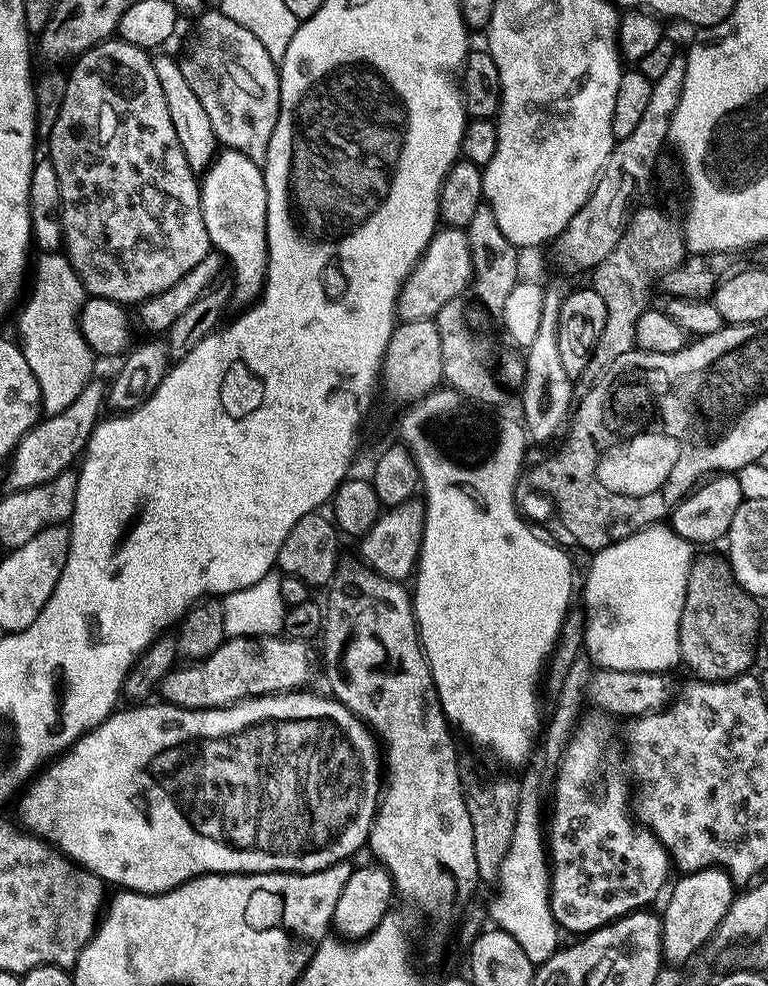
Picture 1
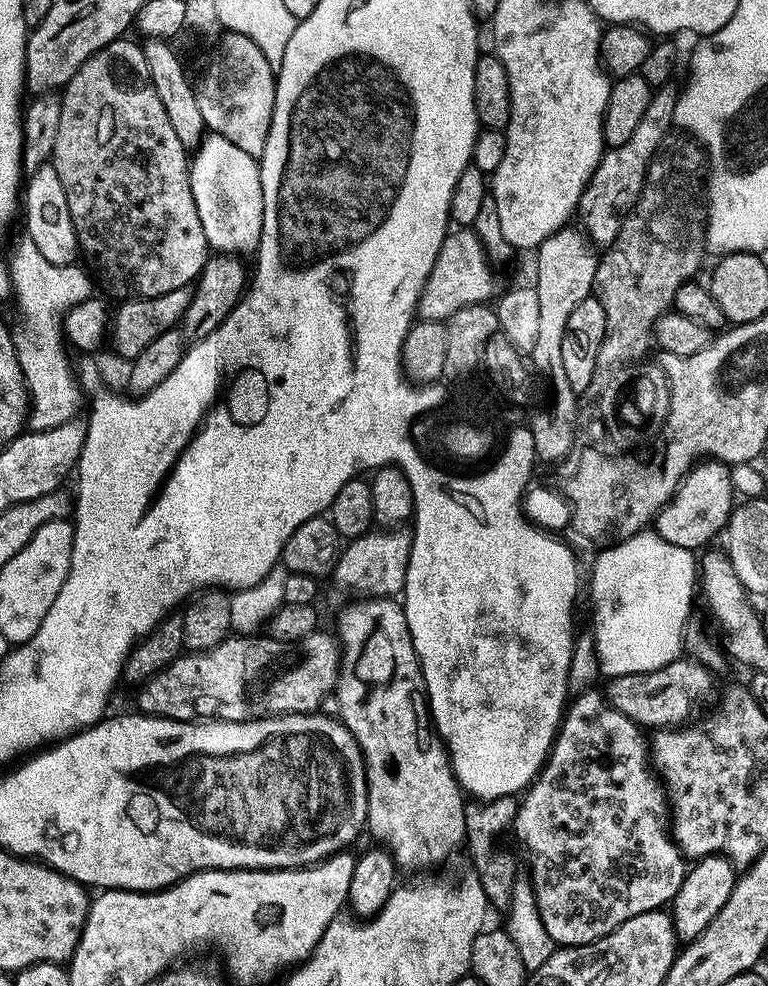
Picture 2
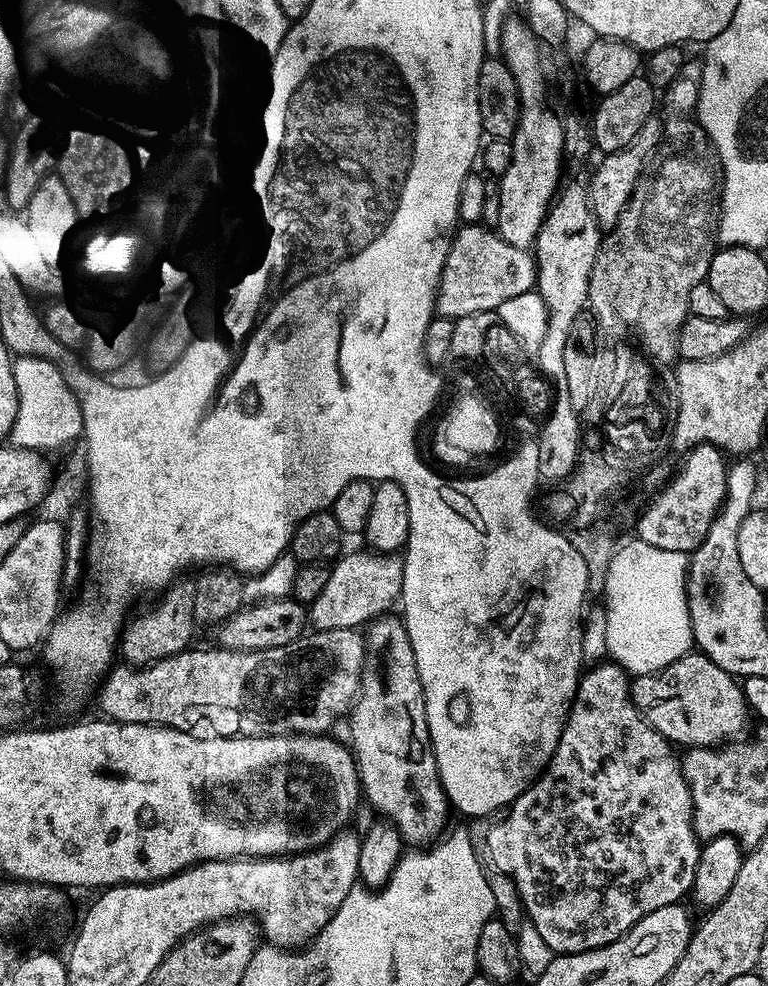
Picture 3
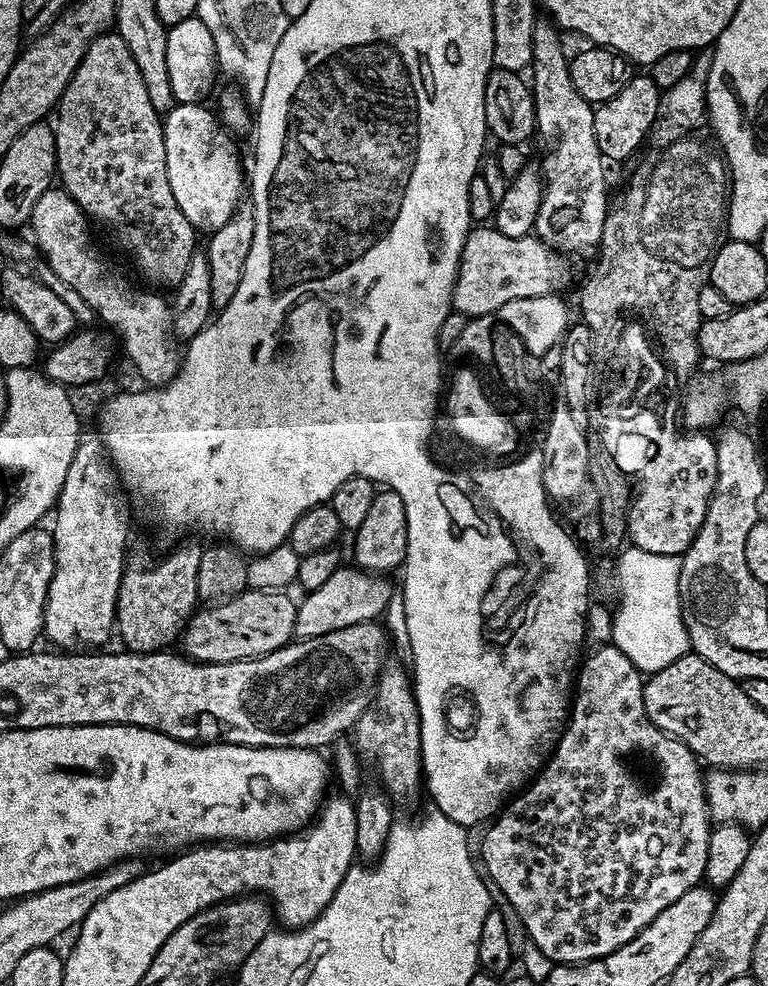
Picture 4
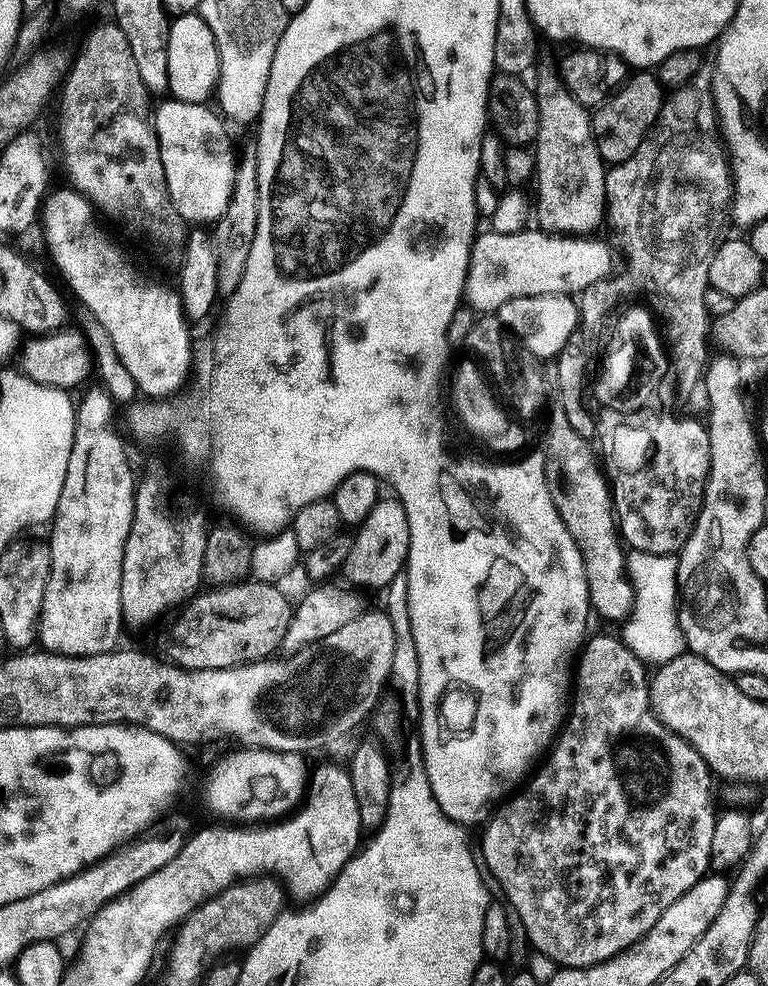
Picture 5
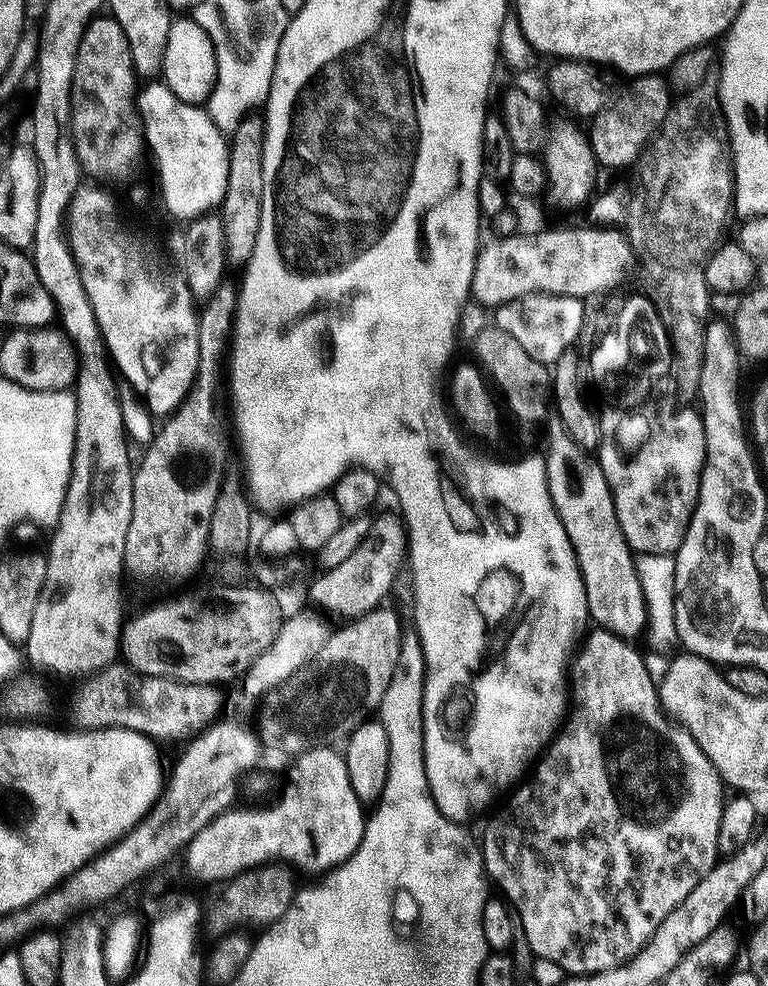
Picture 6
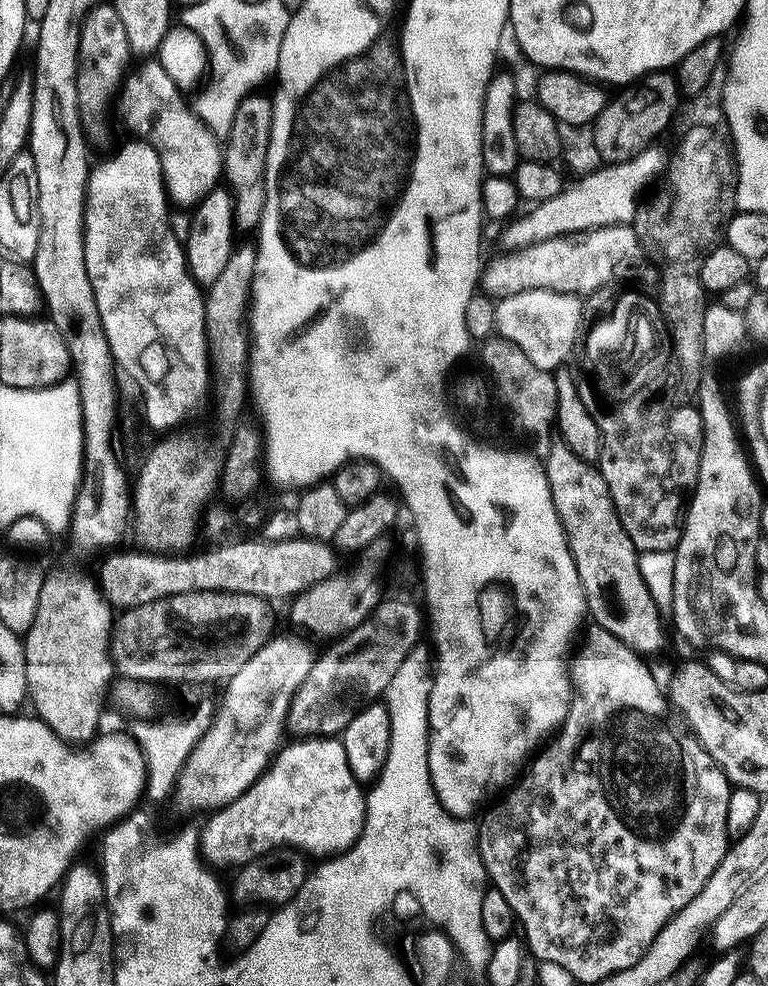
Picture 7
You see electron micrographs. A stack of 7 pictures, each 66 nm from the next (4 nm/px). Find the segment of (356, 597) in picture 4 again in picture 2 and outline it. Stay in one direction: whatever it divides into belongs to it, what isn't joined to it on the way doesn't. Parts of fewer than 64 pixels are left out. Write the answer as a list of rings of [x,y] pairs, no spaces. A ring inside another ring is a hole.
[[[405,527],[376,528],[351,539],[341,551],[332,579],[346,590],[358,590],[368,596],[393,597],[404,588],[406,570],[409,568],[412,532]]]

